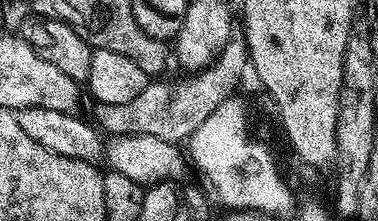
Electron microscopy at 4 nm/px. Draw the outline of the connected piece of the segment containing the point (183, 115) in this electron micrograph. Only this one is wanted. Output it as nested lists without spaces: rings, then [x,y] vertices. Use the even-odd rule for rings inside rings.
[[[233,38],[226,44],[219,57],[203,71],[193,74],[184,74],[182,78],[164,80],[158,78],[149,81],[146,88],[133,100],[125,104],[95,103],[95,125],[109,137],[124,135],[156,136],[163,142],[173,144],[185,141],[197,130],[198,126],[220,106],[223,100],[233,95],[238,86],[246,83],[246,88],[254,92],[261,87],[258,76],[252,70],[252,61],[249,60],[248,46],[243,39]]]

